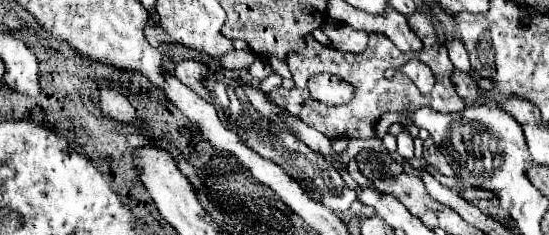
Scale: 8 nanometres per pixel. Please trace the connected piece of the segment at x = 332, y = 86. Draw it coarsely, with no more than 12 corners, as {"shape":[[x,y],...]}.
{"shape":[[330,73],[313,75],[308,89],[326,105],[344,105],[354,97],[350,83]]}

